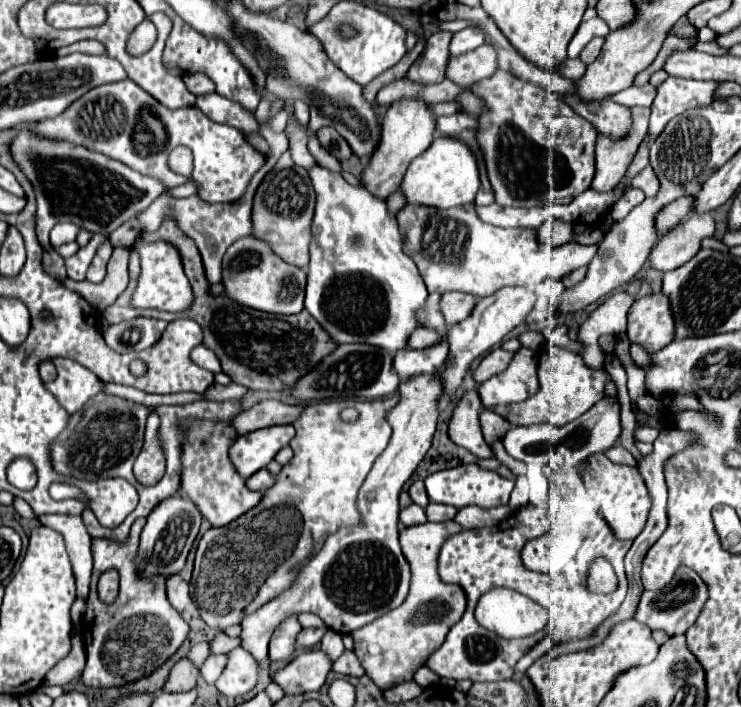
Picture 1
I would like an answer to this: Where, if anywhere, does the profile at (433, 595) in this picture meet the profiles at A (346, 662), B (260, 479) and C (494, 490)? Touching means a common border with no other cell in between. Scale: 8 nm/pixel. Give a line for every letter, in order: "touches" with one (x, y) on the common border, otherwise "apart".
A: touches (359, 660)
B: apart
C: touches (482, 506)

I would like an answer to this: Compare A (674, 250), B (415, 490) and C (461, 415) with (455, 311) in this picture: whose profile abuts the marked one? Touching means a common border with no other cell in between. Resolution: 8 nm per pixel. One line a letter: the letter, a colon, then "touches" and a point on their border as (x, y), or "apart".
A: apart
B: apart
C: apart

